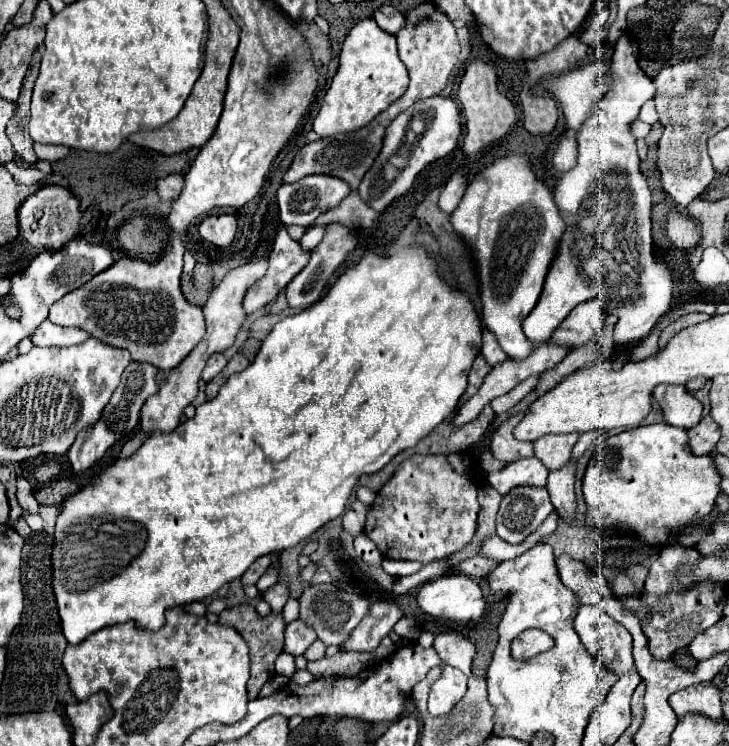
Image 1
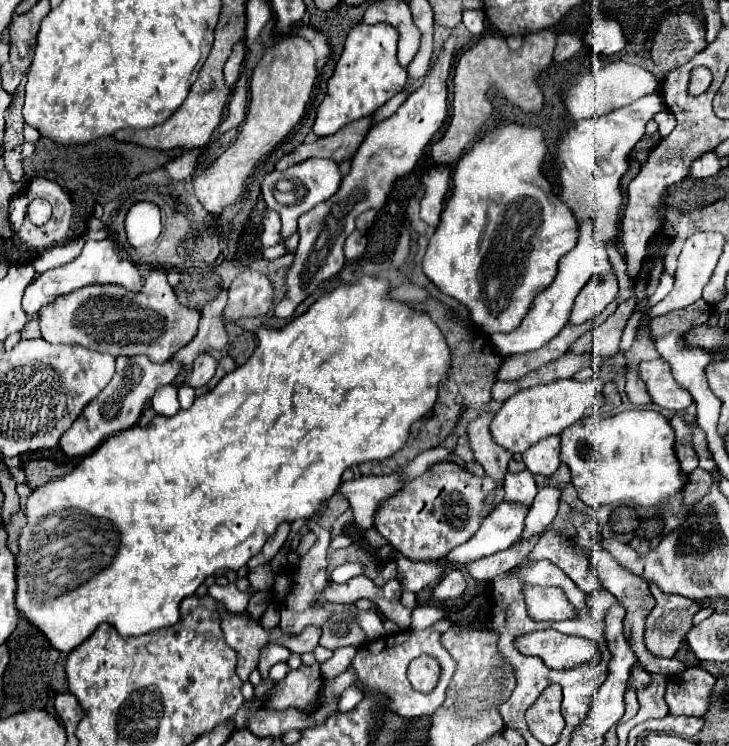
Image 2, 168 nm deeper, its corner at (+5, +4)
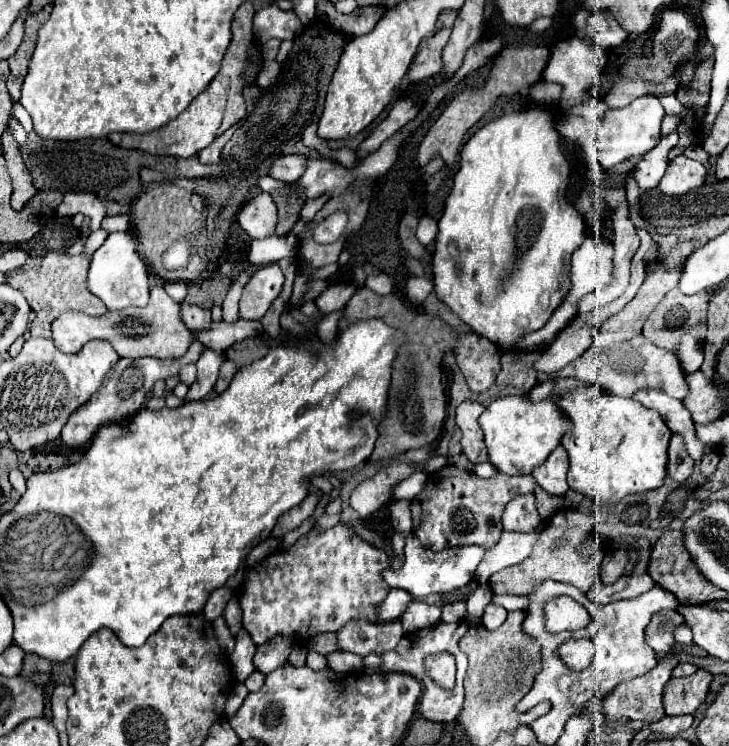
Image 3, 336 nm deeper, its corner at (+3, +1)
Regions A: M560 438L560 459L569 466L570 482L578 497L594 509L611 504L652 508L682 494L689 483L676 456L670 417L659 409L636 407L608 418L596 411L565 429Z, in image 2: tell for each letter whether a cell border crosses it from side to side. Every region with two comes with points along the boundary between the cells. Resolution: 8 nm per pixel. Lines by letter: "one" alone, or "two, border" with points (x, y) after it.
A: one

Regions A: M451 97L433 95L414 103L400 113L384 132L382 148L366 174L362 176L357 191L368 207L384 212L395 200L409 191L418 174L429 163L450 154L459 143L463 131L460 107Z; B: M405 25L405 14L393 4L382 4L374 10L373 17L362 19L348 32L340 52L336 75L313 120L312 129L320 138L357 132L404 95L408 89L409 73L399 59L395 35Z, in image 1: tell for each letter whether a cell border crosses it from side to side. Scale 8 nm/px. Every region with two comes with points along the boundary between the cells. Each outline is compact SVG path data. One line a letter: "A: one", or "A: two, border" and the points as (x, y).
A: one
B: two, border (370, 18), (382, 29), (394, 36)

